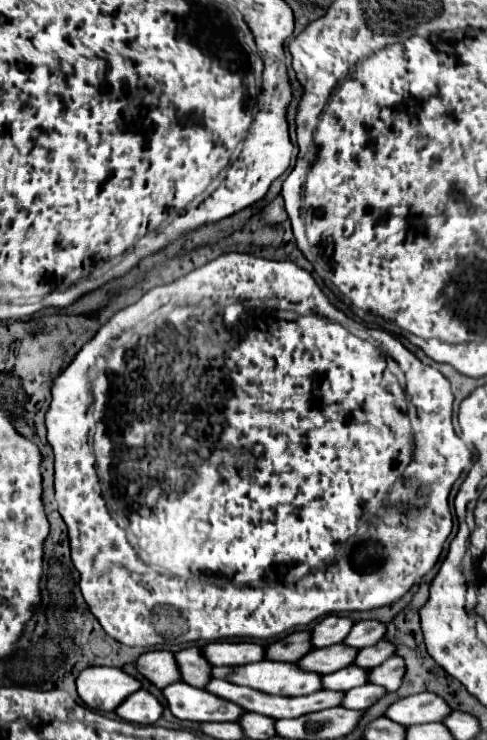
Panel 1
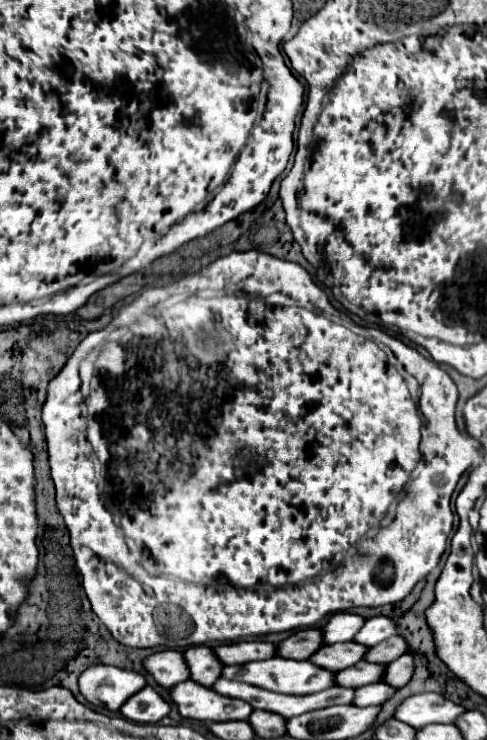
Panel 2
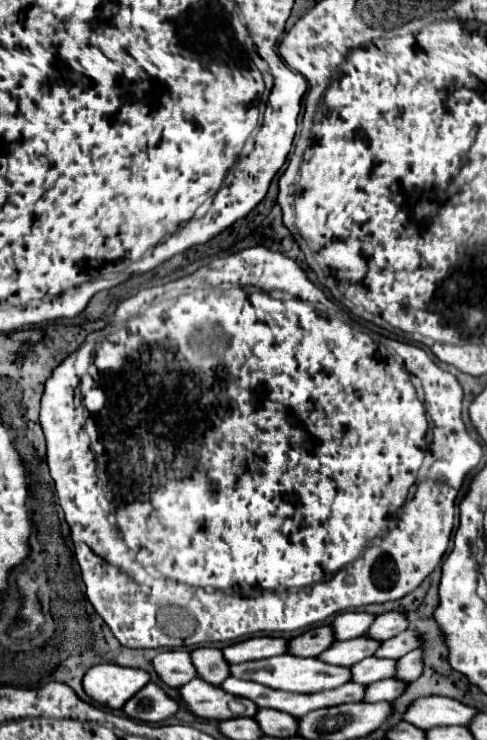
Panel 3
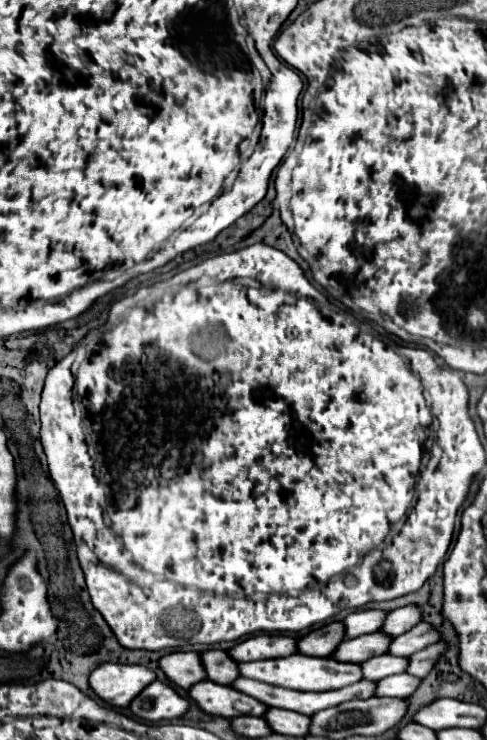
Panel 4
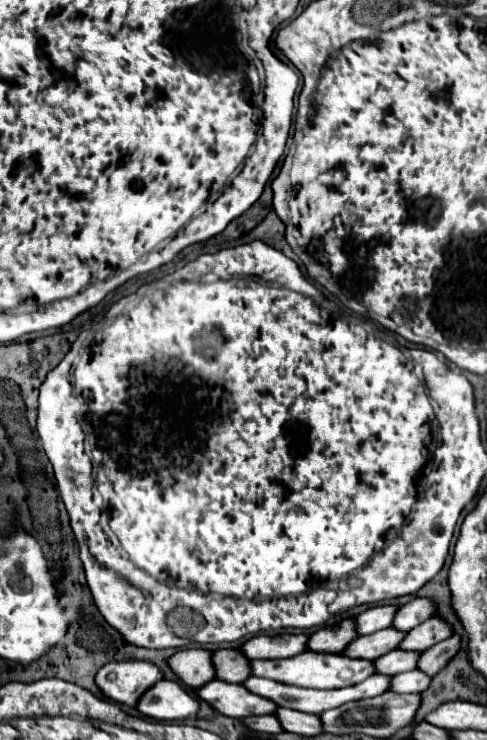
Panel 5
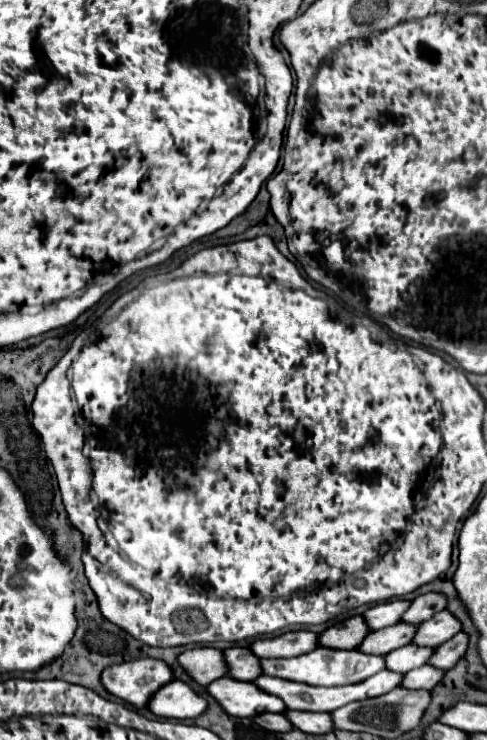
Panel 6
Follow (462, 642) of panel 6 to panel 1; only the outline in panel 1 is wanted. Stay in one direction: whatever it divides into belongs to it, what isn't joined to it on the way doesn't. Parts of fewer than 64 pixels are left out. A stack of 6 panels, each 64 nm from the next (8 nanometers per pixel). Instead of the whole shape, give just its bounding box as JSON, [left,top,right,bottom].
[368,656,406,692]

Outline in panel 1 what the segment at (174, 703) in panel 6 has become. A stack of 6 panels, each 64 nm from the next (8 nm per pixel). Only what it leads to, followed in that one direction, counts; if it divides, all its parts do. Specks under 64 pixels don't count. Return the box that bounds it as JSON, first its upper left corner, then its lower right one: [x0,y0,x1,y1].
[116,690,164,724]

